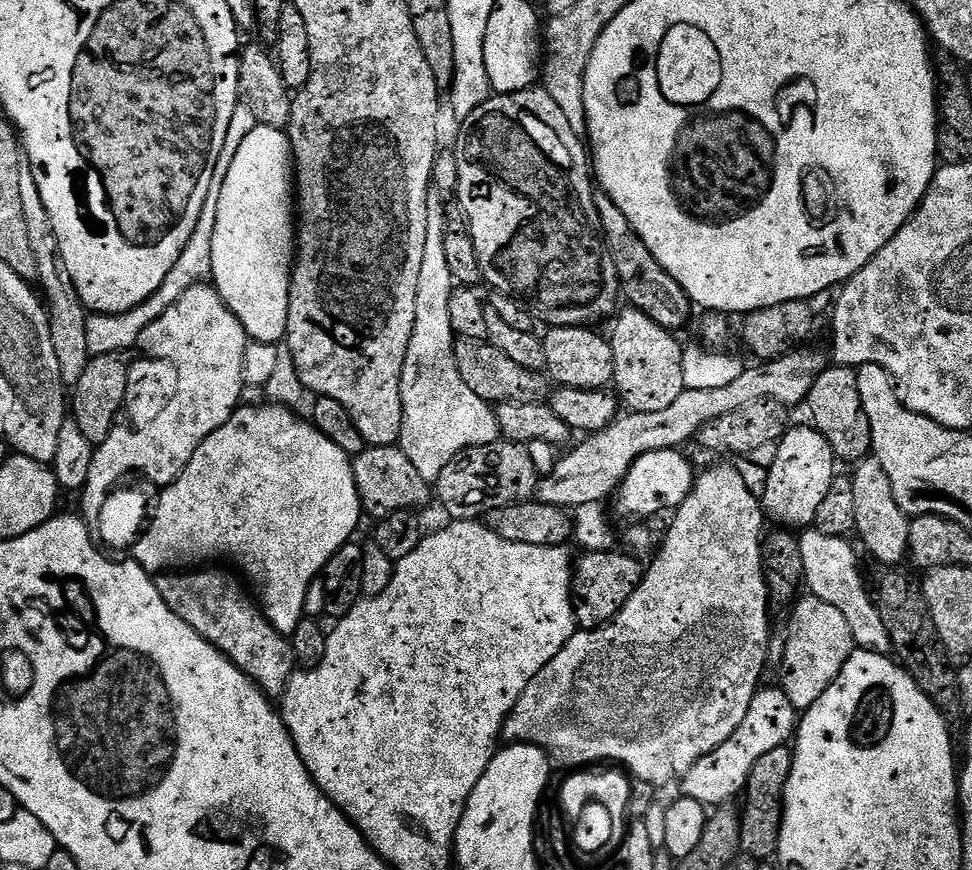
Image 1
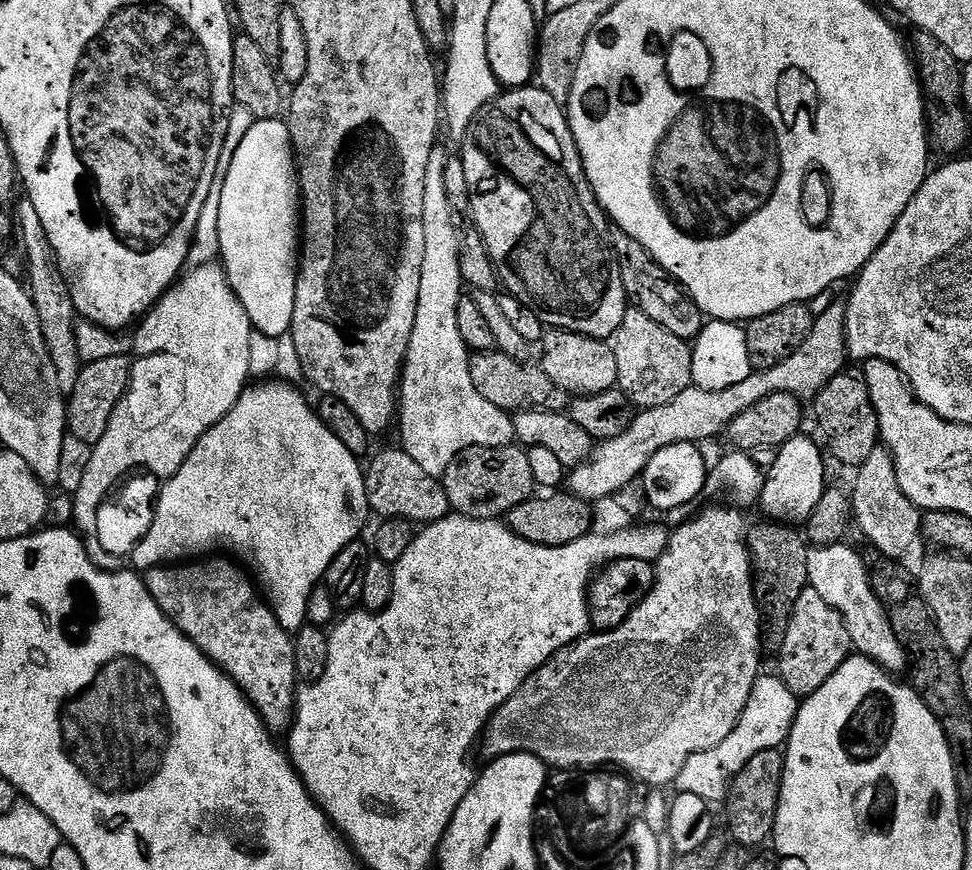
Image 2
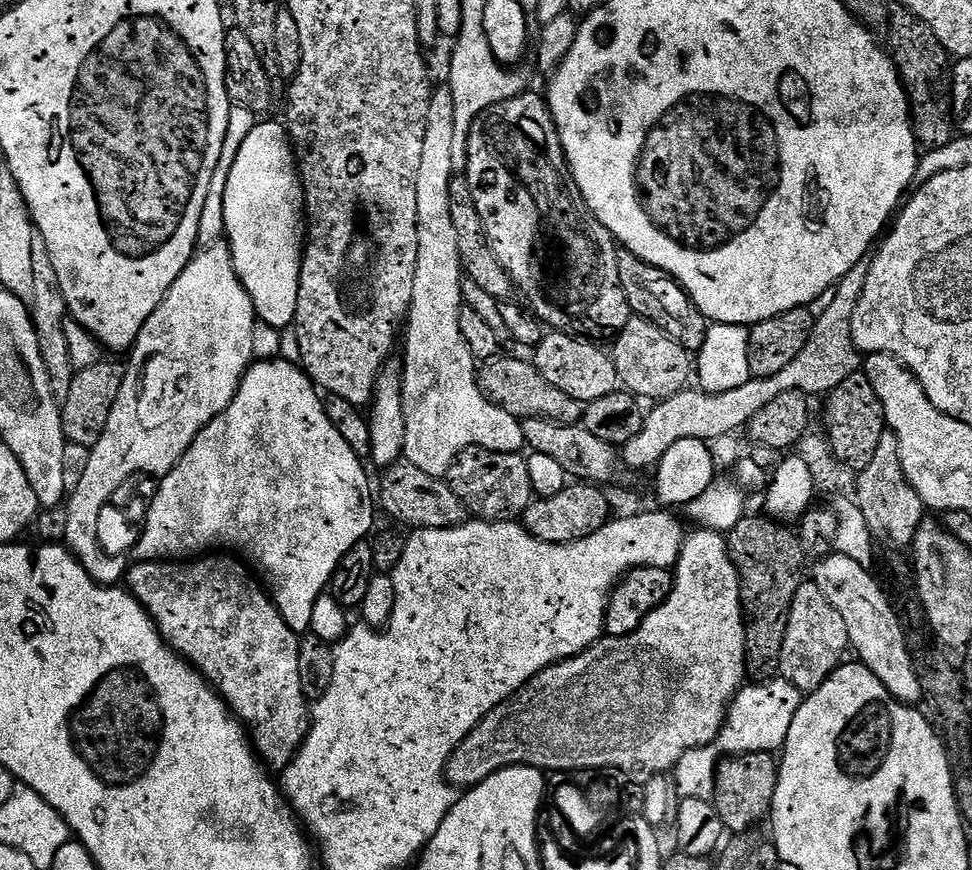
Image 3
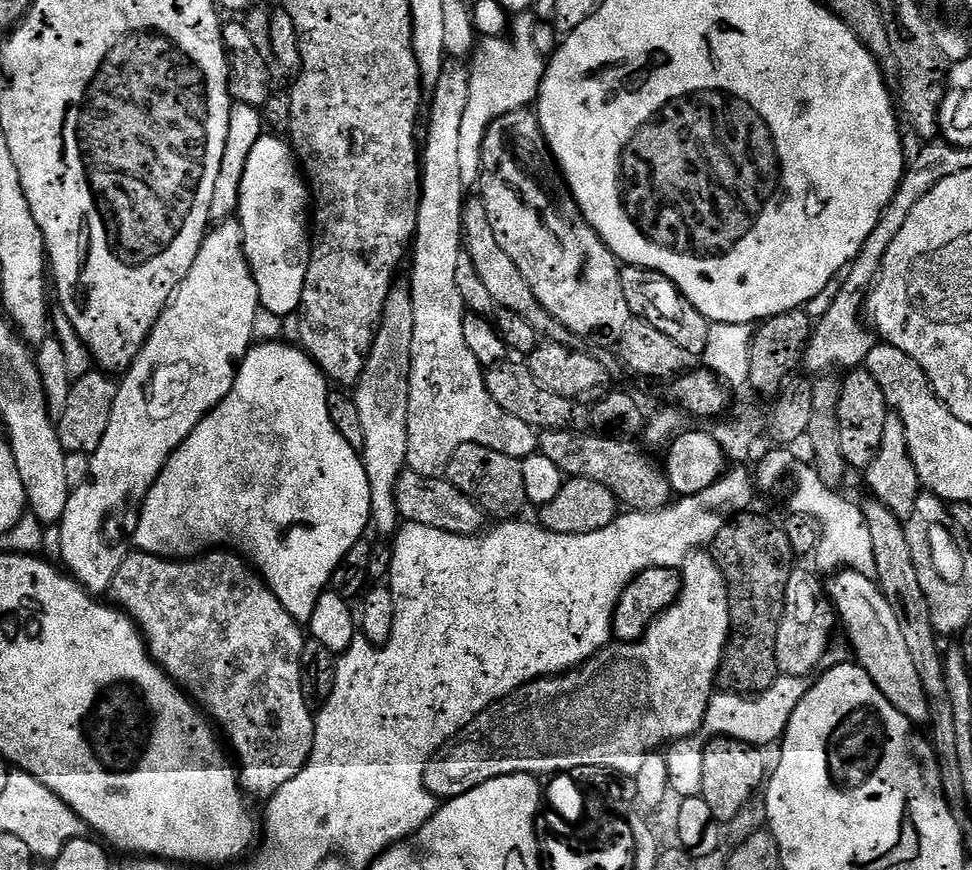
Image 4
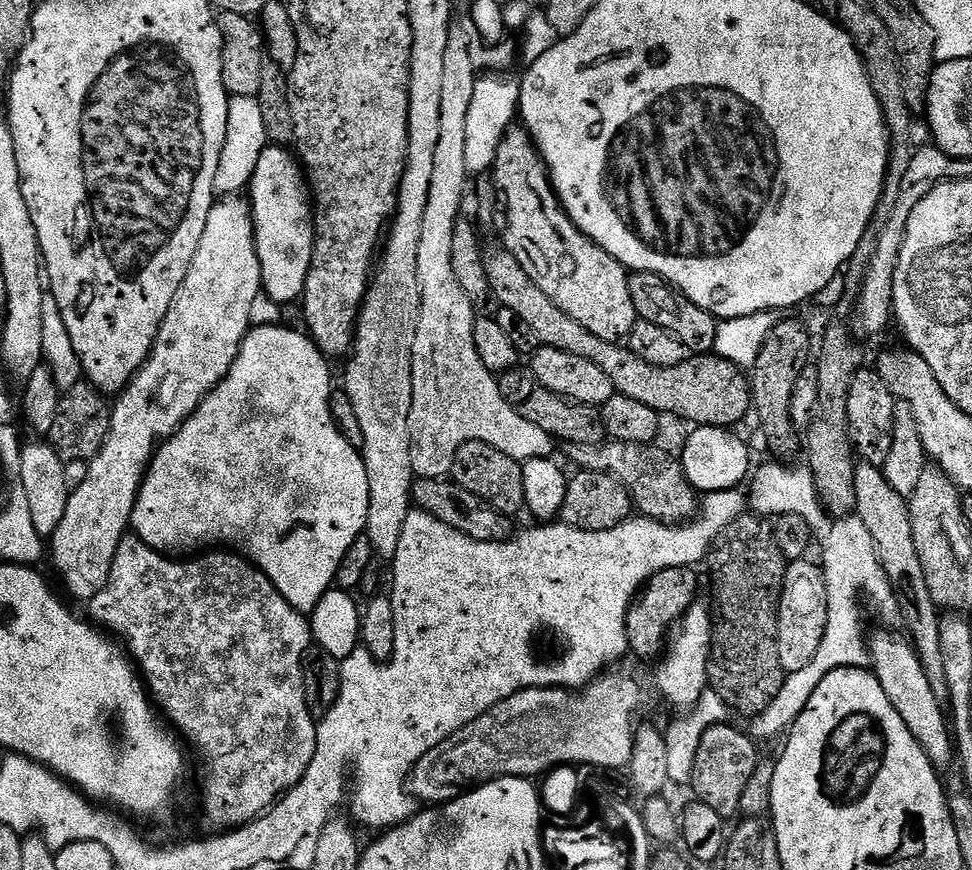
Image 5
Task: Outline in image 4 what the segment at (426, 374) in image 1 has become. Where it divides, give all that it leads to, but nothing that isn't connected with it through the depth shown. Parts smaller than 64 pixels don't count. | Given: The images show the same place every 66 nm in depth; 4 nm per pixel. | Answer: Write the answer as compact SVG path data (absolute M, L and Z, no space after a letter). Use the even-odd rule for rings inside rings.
M462 67L449 71L441 76L436 87L431 89L432 105L426 108L426 124L428 120L428 137L422 140L422 159L420 162L420 193L416 206L416 235L410 249L410 264L412 260L412 284L410 291L414 302L414 338L410 346L410 406L408 407L408 462L407 467L421 476L443 477L448 471L450 458L454 458L454 450L463 444L481 444L490 450L498 450L507 456L513 456L515 460L522 461L525 456L535 453L538 448L538 432L522 418L514 418L514 414L506 414L498 402L490 396L490 390L484 381L485 369L480 367L478 358L474 358L472 351L466 346L466 337L462 331L462 322L466 315L466 309L462 302L462 294L458 294L458 282L454 282L454 273L458 271L458 258L462 255L464 235L462 234L462 214L464 213L464 202L466 199L466 186L462 182L462 173L458 171L458 137L462 127L462 113L466 110L466 98L468 97L468 73Z

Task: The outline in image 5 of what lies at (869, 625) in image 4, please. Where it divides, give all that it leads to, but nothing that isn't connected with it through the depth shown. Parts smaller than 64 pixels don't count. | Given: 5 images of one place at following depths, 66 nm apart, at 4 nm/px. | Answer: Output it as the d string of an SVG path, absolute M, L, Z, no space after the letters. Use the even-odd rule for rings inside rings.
M876 632L867 637L870 668L875 672L882 690L886 690L886 698L890 698L894 710L902 714L902 722L910 726L910 734L914 734L918 746L926 750L937 770L945 770L954 764L954 737L946 708L938 702L938 698L934 698L934 690L930 690L930 681L926 679L926 670L922 670L916 649L901 636L895 636L892 632Z

